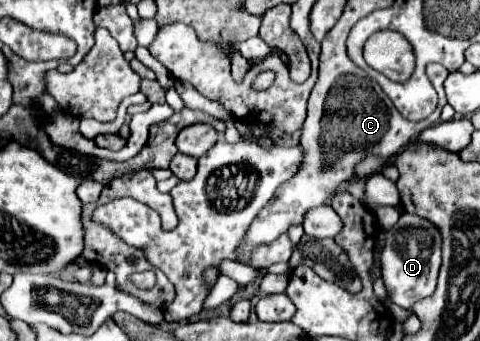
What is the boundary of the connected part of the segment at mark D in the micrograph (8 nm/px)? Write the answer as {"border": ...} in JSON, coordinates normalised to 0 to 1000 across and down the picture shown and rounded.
{"border":[[[838,628],[821,669],[804,680],[804,727],[796,733],[796,821],[808,850],[808,874],[838,903],[858,903],[871,880],[892,874],[908,845],[917,774],[913,674],[867,628]]]}

